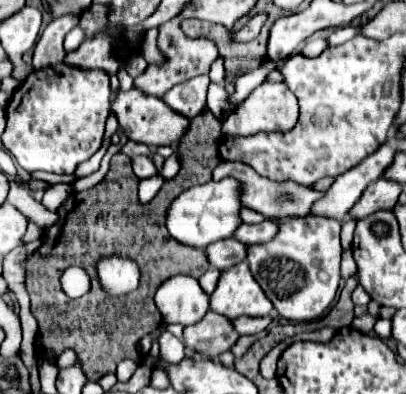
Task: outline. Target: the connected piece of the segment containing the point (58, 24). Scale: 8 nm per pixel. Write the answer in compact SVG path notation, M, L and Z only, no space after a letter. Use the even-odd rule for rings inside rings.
M62 16L52 20L46 30L42 32L38 44L34 46L34 56L32 56L32 68L48 68L52 64L60 64L64 60L64 36L68 30L78 26L78 16Z

